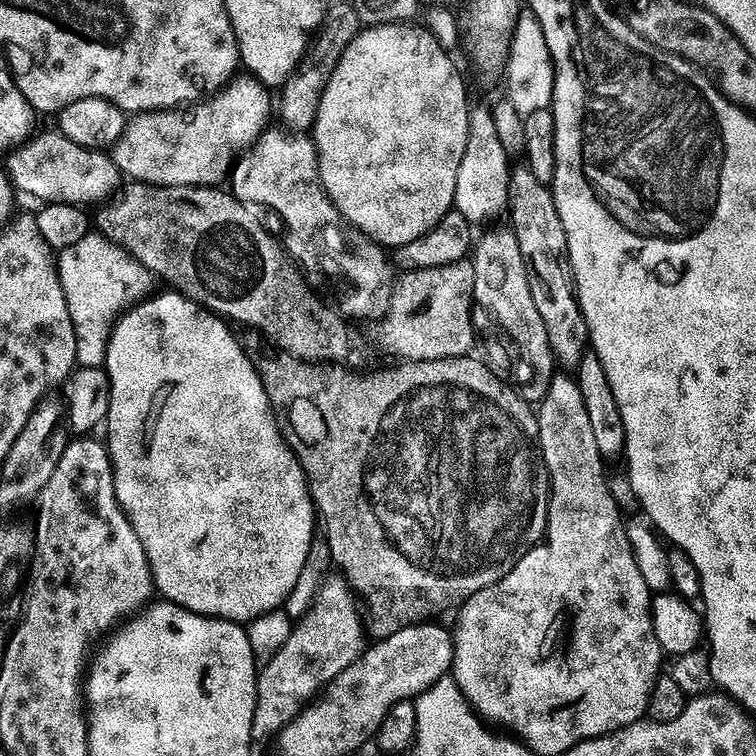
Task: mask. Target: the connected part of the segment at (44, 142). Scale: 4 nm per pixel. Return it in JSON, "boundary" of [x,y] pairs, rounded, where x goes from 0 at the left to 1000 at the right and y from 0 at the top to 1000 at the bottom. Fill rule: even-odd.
{"boundary":[[[78,172],[61,175],[56,180],[46,179],[9,202],[8,212],[8,226],[17,250],[22,255],[49,259],[58,270],[136,271],[147,266],[161,249],[161,229],[149,217],[142,200],[103,193],[103,188],[93,188],[93,183],[83,180]]]}

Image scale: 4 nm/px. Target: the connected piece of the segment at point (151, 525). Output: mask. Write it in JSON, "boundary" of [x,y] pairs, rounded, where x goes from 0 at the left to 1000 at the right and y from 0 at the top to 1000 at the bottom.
{"boundary":[[[217,384],[212,394],[198,398],[171,409],[157,419],[138,466],[135,485],[146,505],[140,591],[148,608],[153,663],[159,665],[177,706],[183,706],[183,717],[188,717],[205,782],[210,787],[213,783],[221,798],[234,799],[263,815],[282,815],[286,820],[332,823],[374,800],[384,780],[389,780],[389,770],[394,770],[394,759],[399,759],[405,733],[410,733],[410,717],[421,698],[421,679],[413,665],[413,655],[407,652],[407,634],[402,631],[397,607],[386,599],[385,590],[376,583],[376,575],[365,562],[365,549],[360,545],[337,484],[320,455],[307,446],[306,437],[300,434],[303,430],[286,414],[266,407],[231,384]]]}

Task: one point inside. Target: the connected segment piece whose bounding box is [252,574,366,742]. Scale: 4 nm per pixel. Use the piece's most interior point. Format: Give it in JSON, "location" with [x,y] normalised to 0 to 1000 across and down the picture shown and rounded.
{"location":[435,841]}

